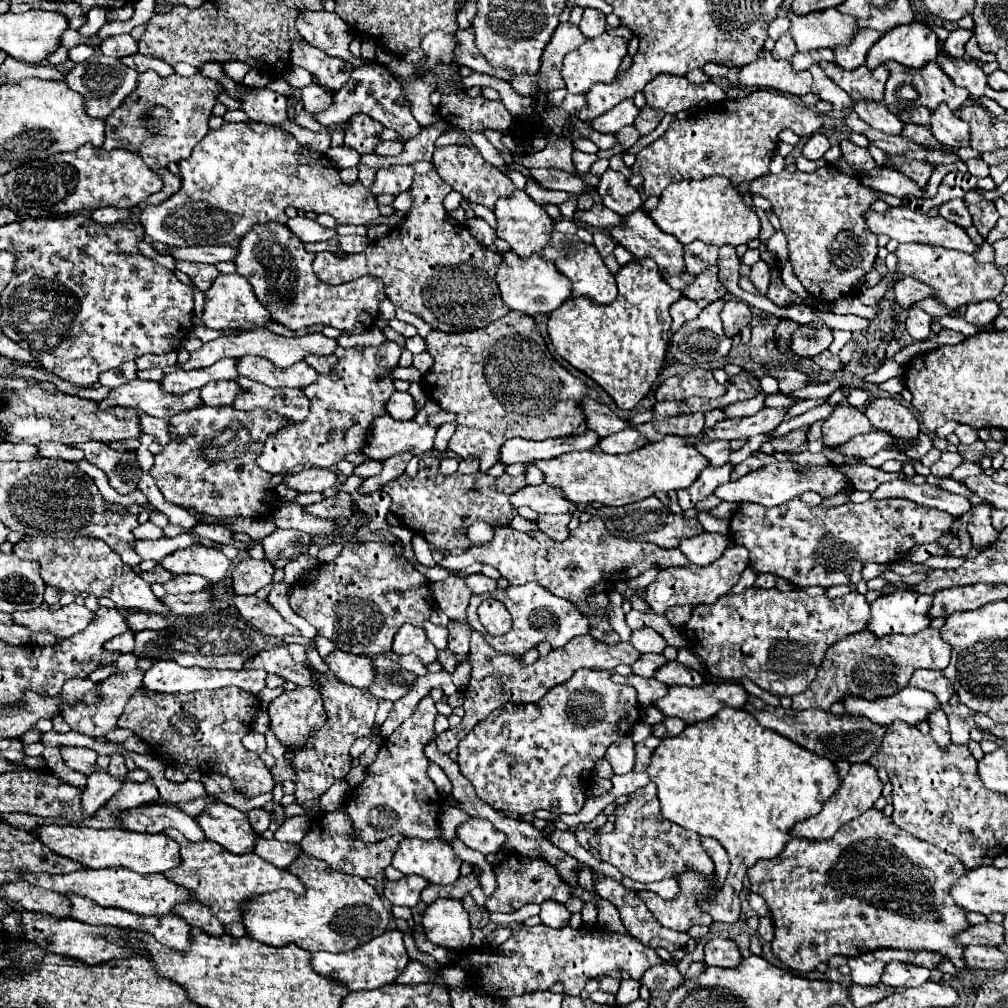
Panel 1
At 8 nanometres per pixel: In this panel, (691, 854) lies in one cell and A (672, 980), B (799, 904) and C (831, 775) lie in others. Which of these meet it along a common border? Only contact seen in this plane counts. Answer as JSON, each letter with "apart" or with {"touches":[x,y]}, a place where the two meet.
{"A":"apart","B":"apart","C":{"touches":[665,817]}}

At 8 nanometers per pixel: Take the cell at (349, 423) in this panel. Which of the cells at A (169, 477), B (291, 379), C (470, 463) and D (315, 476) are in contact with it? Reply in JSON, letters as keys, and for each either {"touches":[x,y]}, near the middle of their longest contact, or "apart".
{"A":{"touches":[264,445]},"B":{"touches":[311,382]},"C":"apart","D":{"touches":[322,467]}}

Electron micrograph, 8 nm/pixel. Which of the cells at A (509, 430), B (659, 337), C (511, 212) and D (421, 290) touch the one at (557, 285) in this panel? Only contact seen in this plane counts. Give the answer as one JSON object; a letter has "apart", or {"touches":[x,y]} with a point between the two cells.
{"A":{"touches":[523,313]},"B":{"touches":[559,306]},"C":{"touches":[522,257]},"D":{"touches":[498,287]}}

